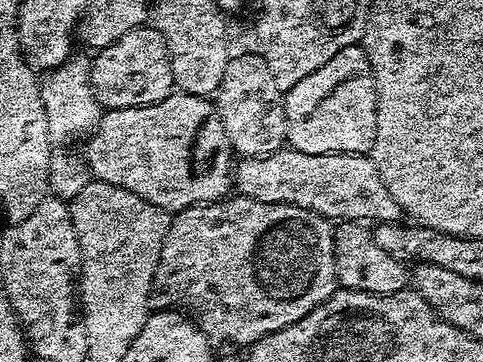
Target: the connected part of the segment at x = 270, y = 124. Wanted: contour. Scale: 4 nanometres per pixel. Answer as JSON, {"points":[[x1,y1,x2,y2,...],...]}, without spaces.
{"points":[[258,52,239,54,228,57,225,76,221,76,221,84,213,95,217,112,221,116,221,124,225,124,225,136,229,136,232,151,244,158,259,158,262,154,272,154,284,149,287,141,287,121,283,111,284,91,277,88,273,76,265,60]]}

